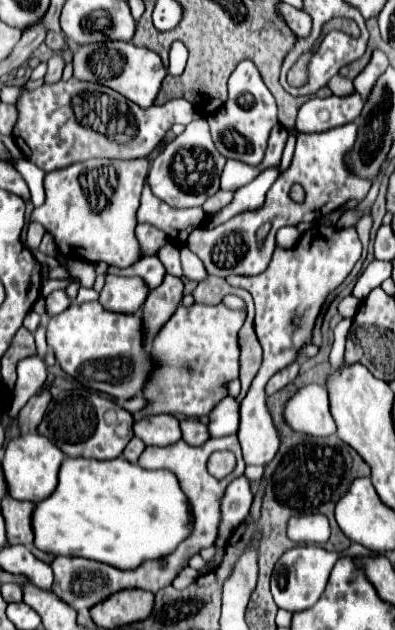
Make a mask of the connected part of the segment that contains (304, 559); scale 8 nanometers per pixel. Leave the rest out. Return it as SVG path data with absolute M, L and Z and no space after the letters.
M352 543L347 550L342 552L328 552L323 550L321 546L293 546L279 558L279 562L273 568L273 574L271 574L273 600L279 608L289 610L289 612L307 610L321 598L321 594L327 586L327 580L329 580L329 572L339 558L345 556L371 557L377 554L378 552L369 550L358 543Z

